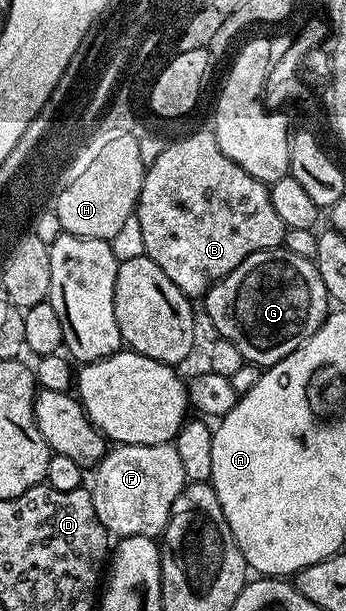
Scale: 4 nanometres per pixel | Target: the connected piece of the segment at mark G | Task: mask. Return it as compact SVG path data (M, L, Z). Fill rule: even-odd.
M282 246L277 248L266 248L260 252L249 254L249 258L245 258L245 262L238 264L224 280L219 280L207 289L207 294L202 297L201 304L204 304L204 306L207 307L208 318L211 319L212 326L219 331L216 333L218 333L222 339L233 342L233 346L237 346L237 350L241 350L243 359L248 365L263 364L259 366L276 364L277 362L281 362L281 358L293 354L293 350L297 350L297 346L304 344L304 342L323 325L324 320L326 320L329 315L329 307L327 308L327 304L329 305L329 297L325 290L325 282L321 282L321 274L317 270L314 260L301 258L301 254L293 254L290 250Z

